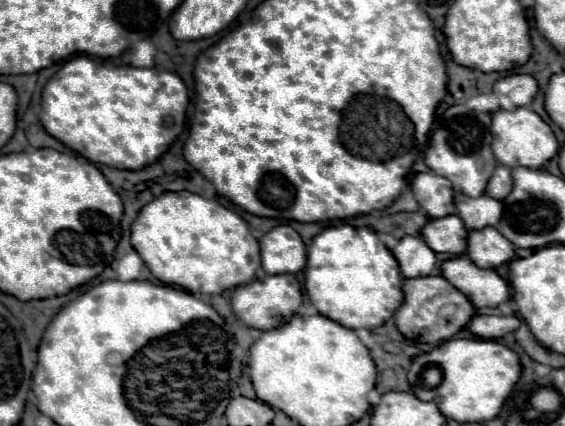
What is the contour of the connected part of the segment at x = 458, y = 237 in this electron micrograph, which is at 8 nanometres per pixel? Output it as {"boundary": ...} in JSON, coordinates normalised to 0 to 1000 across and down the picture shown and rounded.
{"boundary":[[[809,505],[759,514],[745,542],[745,556],[773,594],[816,599],[827,585],[827,538]]]}

